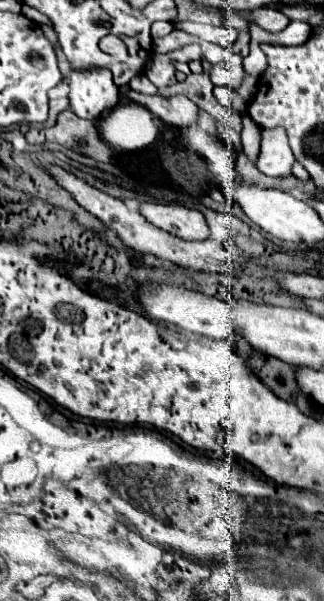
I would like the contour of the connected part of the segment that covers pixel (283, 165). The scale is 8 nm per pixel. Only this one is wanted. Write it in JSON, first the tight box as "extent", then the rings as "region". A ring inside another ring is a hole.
{"extent":[256,128,294,178],"region":[[[262,128],[262,150],[256,162],[256,168],[266,174],[266,176],[276,176],[284,178],[292,174],[292,162],[294,154],[288,144],[288,136],[284,134],[284,128],[272,128],[264,130]]]}

